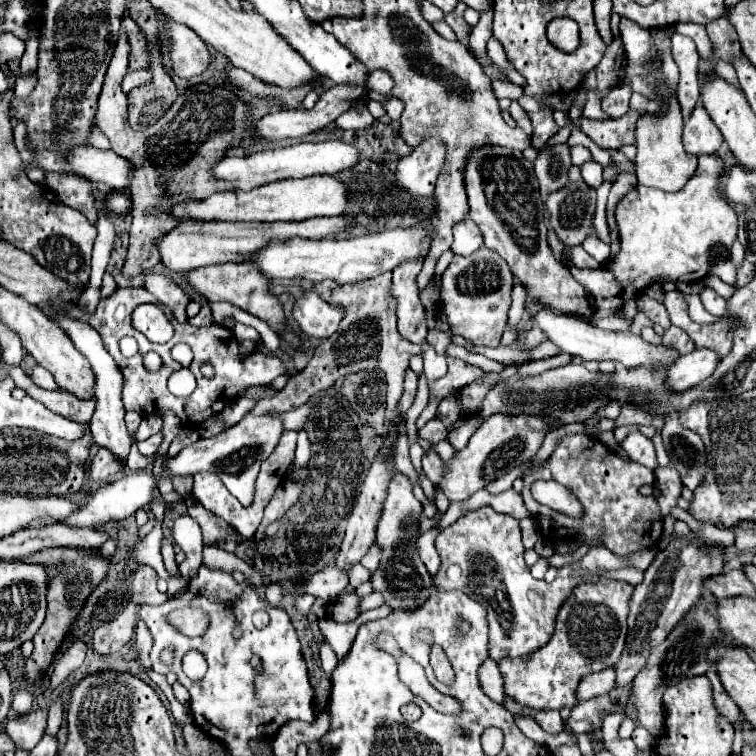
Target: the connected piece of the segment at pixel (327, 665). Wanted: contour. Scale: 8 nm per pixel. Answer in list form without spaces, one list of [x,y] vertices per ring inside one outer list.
[[[324,642],[320,646],[320,658],[322,658],[322,668],[324,668],[324,672],[330,679],[336,664],[338,664],[338,658],[336,658],[336,654],[334,654],[334,650],[332,650],[332,646],[328,642]]]

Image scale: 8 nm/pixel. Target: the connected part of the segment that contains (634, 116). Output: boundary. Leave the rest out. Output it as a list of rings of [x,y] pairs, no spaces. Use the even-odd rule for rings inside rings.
[[[628,110],[624,116],[608,122],[592,122],[582,118],[582,132],[586,132],[600,148],[622,148],[624,144],[634,144],[634,130],[638,118],[642,118],[644,110]]]

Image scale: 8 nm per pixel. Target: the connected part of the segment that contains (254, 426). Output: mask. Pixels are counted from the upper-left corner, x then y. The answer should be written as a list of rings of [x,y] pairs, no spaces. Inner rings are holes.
[[[248,414],[234,428],[220,432],[212,438],[200,438],[196,444],[186,446],[176,458],[168,458],[162,472],[164,476],[170,476],[170,474],[196,474],[200,470],[210,470],[220,476],[228,492],[236,496],[242,506],[252,506],[260,464],[272,454],[282,432],[284,432],[284,424],[280,418]]]

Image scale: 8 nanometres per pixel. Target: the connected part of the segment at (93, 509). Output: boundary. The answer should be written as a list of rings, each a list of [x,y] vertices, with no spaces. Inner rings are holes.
[[[128,472],[124,478],[120,478],[118,482],[112,484],[104,484],[100,486],[98,492],[94,492],[92,496],[88,496],[86,502],[82,502],[80,512],[72,514],[72,518],[68,518],[68,522],[64,522],[66,526],[98,526],[104,522],[114,522],[114,520],[122,520],[132,516],[138,508],[144,508],[158,492],[156,486],[156,478],[150,472]]]

